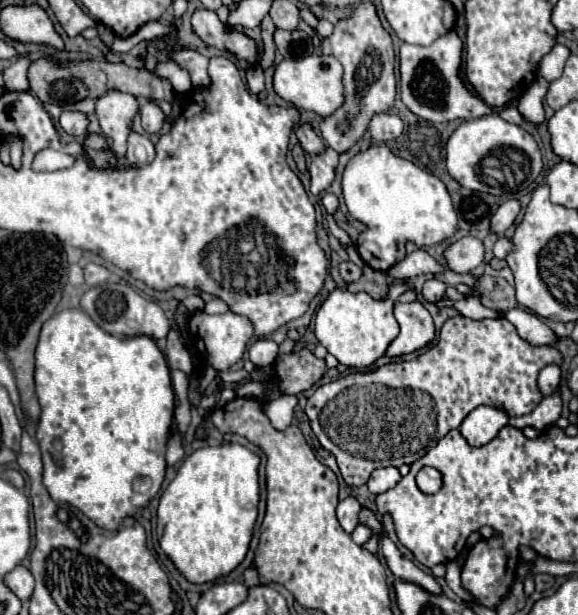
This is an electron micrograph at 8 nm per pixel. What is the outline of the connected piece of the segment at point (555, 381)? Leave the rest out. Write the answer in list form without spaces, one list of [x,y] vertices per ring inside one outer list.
[[[548,365],[540,371],[540,377],[538,377],[538,387],[542,391],[542,395],[550,395],[558,389],[560,385],[560,367],[556,365]]]

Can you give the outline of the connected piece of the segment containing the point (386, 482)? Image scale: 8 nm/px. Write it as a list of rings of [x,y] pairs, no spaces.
[[[384,467],[384,469],[376,469],[370,479],[368,479],[368,489],[374,493],[374,495],[380,495],[380,493],[386,493],[388,489],[392,489],[398,481],[402,479],[400,471],[396,467]]]

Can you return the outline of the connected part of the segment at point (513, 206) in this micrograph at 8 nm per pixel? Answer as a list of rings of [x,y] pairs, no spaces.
[[[510,199],[498,207],[498,211],[492,215],[492,225],[490,231],[496,235],[504,235],[504,231],[514,223],[516,215],[520,213],[520,201]]]

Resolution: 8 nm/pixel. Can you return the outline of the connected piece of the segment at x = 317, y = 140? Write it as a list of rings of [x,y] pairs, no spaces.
[[[300,125],[296,127],[296,135],[298,135],[298,141],[302,145],[302,149],[308,153],[308,155],[320,155],[326,151],[326,143],[322,137],[318,137],[310,125]]]

